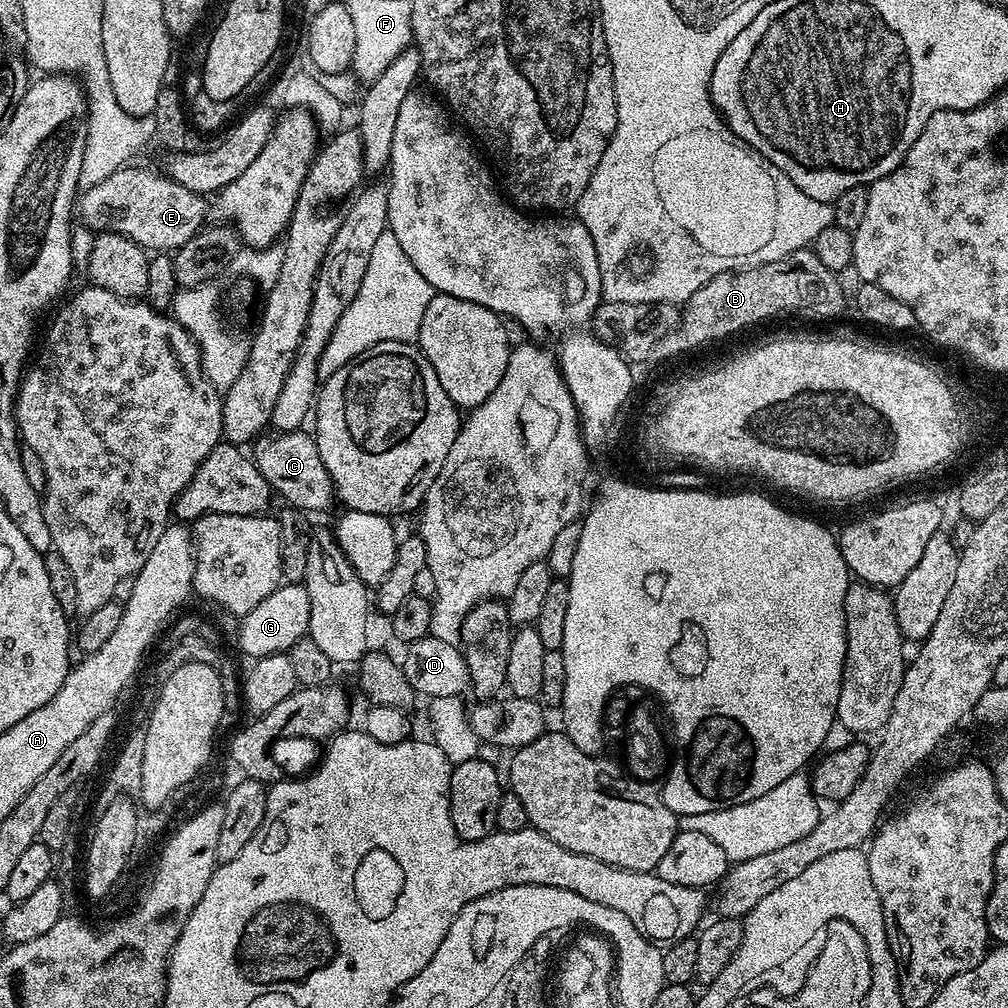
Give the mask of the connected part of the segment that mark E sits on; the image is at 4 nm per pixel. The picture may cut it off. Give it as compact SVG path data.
M132 167L120 168L79 197L78 212L89 224L85 225L96 234L122 234L140 248L156 254L171 253L190 242L190 238L205 225L205 197L194 190L186 190L186 186L174 182L163 171L151 172L148 168Z

